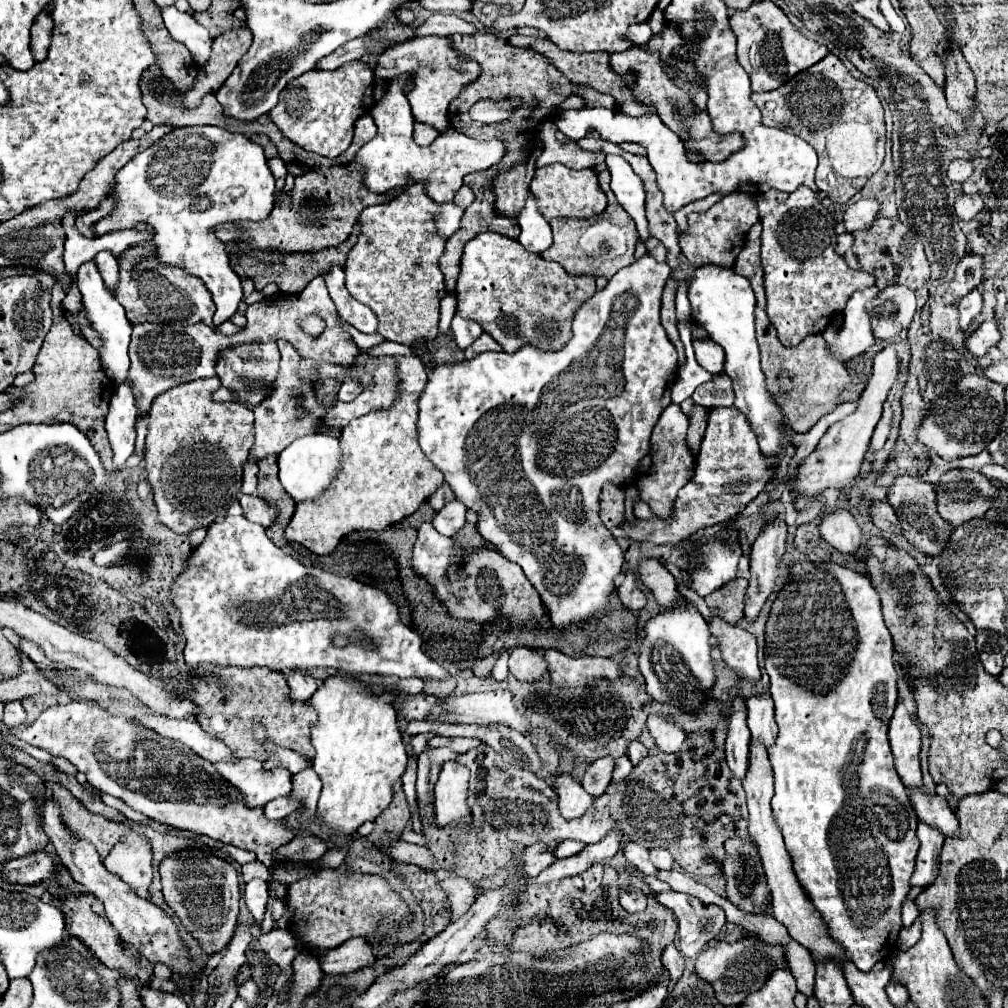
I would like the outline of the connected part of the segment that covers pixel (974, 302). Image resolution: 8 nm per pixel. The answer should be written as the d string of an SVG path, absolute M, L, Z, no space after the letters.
M974 288L968 296L964 296L958 304L958 310L960 310L960 328L966 330L968 324L972 322L974 316L980 314L980 308L982 308L982 294L978 288Z

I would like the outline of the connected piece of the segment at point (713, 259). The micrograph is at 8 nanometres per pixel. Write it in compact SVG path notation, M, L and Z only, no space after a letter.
M732 192L730 196L724 196L720 202L716 202L706 212L688 214L690 236L680 236L682 254L696 268L704 266L704 264L718 264L718 266L724 266L724 268L732 268L738 252L742 250L742 246L746 242L748 230L758 220L760 220L760 216L758 216L758 208L756 208L756 196Z

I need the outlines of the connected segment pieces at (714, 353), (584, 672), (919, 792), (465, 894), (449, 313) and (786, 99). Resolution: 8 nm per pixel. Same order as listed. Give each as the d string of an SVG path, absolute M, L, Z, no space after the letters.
M696 338L692 346L696 352L696 360L704 370L708 370L710 374L718 374L724 370L724 350L716 342L708 338L706 340Z
M556 648L546 650L546 660L552 680L564 688L594 684L594 680L602 676L616 680L624 668L622 662L614 662L610 658L570 658L566 654L560 654Z
M922 788L910 790L908 796L910 796L910 802L922 822L938 828L946 836L952 836L958 830L958 820L942 796L928 794Z
M450 876L450 878L442 878L438 880L440 888L446 892L450 904L452 904L452 912L454 912L454 920L464 914L472 902L474 902L474 888L460 876Z
M446 294L440 302L440 332L448 334L450 332L450 320L456 314L456 298L452 294Z
M828 54L784 86L752 94L752 100L762 112L762 124L800 136L818 152L816 186L832 202L846 204L882 166L886 144L884 108L876 90L856 80L838 56Z

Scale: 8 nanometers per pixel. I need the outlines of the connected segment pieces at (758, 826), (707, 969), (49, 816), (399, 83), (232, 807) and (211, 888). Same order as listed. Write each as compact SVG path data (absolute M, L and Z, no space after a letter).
M750 740L750 764L746 770L746 776L742 780L742 786L746 790L748 796L748 812L750 812L750 836L754 838L754 842L760 848L760 858L764 864L764 872L768 878L768 886L772 892L772 904L774 904L774 918L778 922L782 922L788 930L788 934L802 944L804 948L808 948L814 956L814 962L820 962L828 956L840 958L842 956L842 948L830 940L826 924L820 916L820 912L816 912L816 908L806 900L802 886L798 884L798 878L792 872L792 862L790 856L786 852L784 840L782 840L782 832L776 826L776 818L770 806L770 800L774 796L774 774L772 774L772 764L768 760L768 752L764 748L764 744L760 740Z
M756 934L742 936L736 942L718 940L714 946L700 952L698 962L696 962L696 974L700 974L704 980L712 984L718 1000L722 1000L724 1006L740 1006L742 1000L750 992L758 992L758 988L762 988L768 976L778 968L790 970L784 956L784 948L768 944Z
M42 790L40 798L42 798L40 800L40 812L42 812L40 814L40 824L42 824L42 830L46 832L48 840L54 844L56 854L60 856L60 862L70 870L70 874L74 876L74 880L78 884L82 884L90 894L98 896L104 902L106 916L110 918L114 928L120 932L126 948L134 950L134 952L140 952L152 964L162 962L166 966L170 966L174 972L182 972L182 974L190 972L192 974L194 968L188 962L188 952L184 948L184 942L178 936L178 930L176 930L176 924L172 922L172 918L168 918L162 912L162 908L154 906L152 902L138 898L132 888L128 888L118 876L114 876L106 870L106 866L102 864L96 848L88 840L74 836L66 828L62 816L60 816L60 804L52 798L50 790Z
M400 74L394 80L390 80L386 94L382 100L376 102L376 106L370 110L370 116L374 118L378 126L378 134L360 148L352 164L360 164L364 172L364 184L374 192L374 190L392 190L400 186L410 186L414 182L424 182L426 184L426 194L432 198L436 204L450 202L454 194L462 186L462 178L466 174L478 172L492 168L502 160L504 156L504 144L500 140L488 140L488 142L478 142L468 136L462 136L456 132L456 128L446 128L436 142L430 146L422 148L414 144L412 140L412 126L414 126L414 116L410 112L408 98L404 94L408 82L408 74Z
M70 702L66 706L52 706L34 724L10 732L36 748L70 760L88 776L94 788L124 800L132 810L142 812L150 820L248 850L266 866L274 866L274 850L286 846L296 836L282 820L268 820L264 808L246 806L242 792L222 780L212 762L202 760L184 744L162 738L146 726L142 728L128 718L112 716L98 704Z
M186 848L182 852L170 854L160 862L160 876L164 886L164 900L180 918L182 926L200 942L202 950L212 956L222 952L236 928L238 918L238 872L234 866L202 848Z

